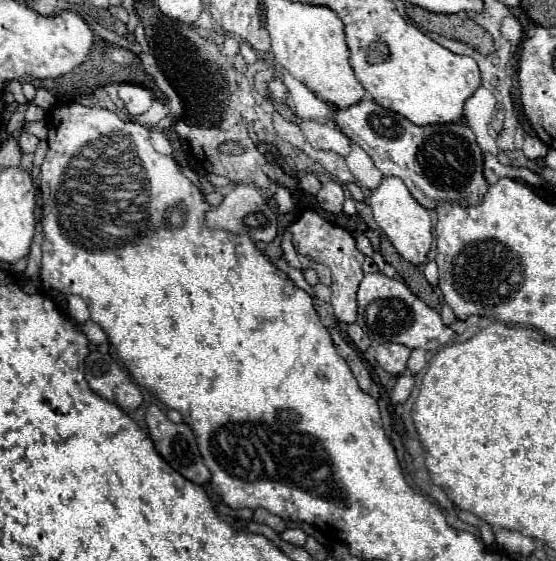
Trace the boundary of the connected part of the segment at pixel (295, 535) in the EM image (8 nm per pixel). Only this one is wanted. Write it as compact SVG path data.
M293 527L293 529L285 529L285 531L281 533L281 539L289 541L289 543L293 543L293 545L305 545L307 535L305 535L305 531L303 531L303 529Z

